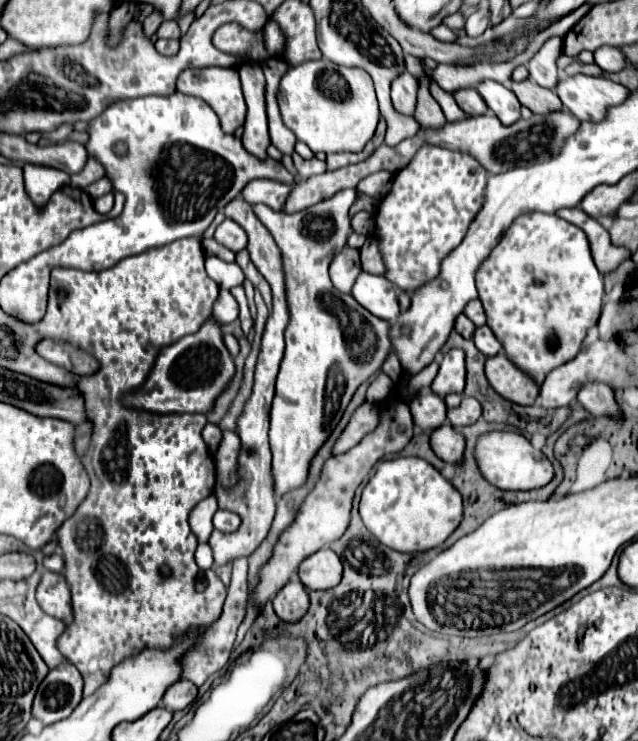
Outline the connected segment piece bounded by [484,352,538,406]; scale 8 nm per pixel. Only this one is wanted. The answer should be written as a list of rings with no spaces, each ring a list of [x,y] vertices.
[[[498,352],[492,358],[486,358],[484,372],[486,372],[490,386],[502,398],[520,406],[534,404],[538,396],[536,382],[530,376],[526,376],[522,370],[514,368],[514,364],[502,352]]]

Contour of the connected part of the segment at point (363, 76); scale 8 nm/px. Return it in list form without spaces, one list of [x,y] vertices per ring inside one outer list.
[[[312,60],[292,66],[278,90],[284,124],[306,142],[312,152],[360,152],[374,136],[380,120],[374,84],[362,68],[336,66],[330,60]]]

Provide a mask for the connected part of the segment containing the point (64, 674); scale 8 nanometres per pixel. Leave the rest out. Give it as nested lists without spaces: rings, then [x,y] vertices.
[[[64,660],[52,668],[40,682],[32,704],[32,716],[44,724],[54,724],[70,716],[70,712],[82,700],[82,676]]]

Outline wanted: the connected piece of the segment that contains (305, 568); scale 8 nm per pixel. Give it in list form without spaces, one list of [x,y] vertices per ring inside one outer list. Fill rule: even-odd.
[[[326,548],[308,556],[300,564],[298,574],[308,590],[330,590],[340,584],[342,564],[340,558],[330,548]]]

